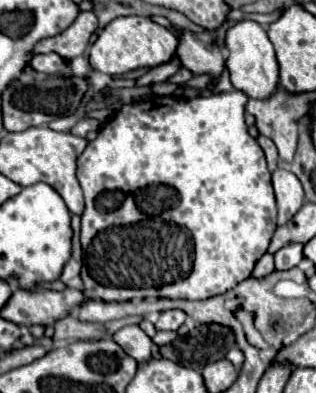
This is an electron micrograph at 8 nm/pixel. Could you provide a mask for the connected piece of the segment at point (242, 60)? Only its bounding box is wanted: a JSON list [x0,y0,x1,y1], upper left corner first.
[226,19,278,99]

